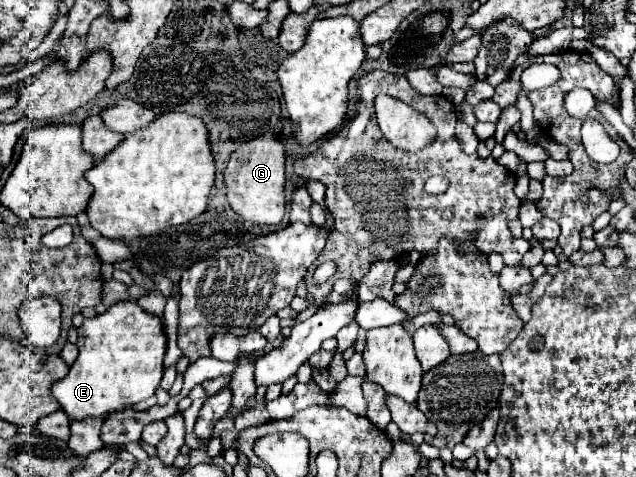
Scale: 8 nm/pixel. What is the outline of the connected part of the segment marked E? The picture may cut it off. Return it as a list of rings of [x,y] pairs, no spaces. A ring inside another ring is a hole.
[[[136,300],[116,302],[104,314],[84,320],[78,328],[78,350],[80,354],[70,366],[68,376],[54,382],[52,394],[74,420],[106,416],[114,410],[134,406],[156,392],[164,374],[164,324],[156,314],[140,308]]]

